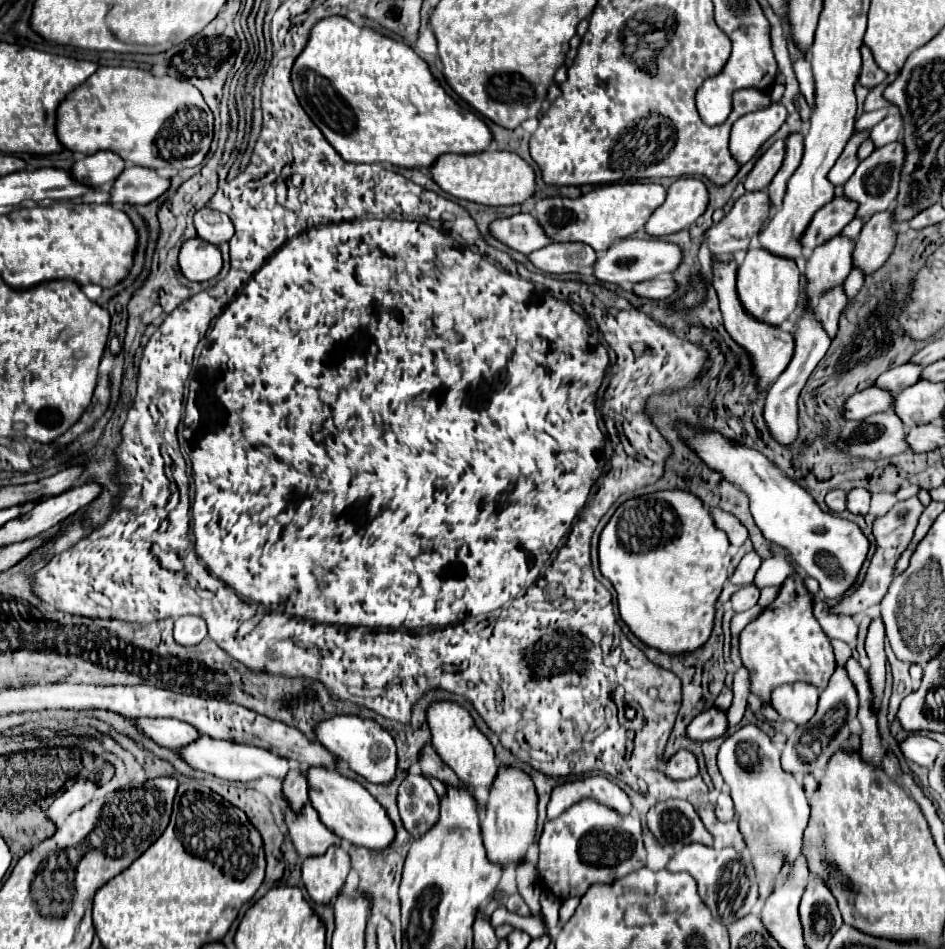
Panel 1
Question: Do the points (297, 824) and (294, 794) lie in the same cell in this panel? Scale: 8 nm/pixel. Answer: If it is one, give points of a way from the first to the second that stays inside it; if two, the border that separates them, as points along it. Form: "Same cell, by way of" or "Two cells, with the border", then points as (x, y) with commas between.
Two cells, with the border (280, 795), (287, 801), (287, 806), (290, 806), (290, 809), (295, 814), (302, 811), (306, 803), (309, 802)

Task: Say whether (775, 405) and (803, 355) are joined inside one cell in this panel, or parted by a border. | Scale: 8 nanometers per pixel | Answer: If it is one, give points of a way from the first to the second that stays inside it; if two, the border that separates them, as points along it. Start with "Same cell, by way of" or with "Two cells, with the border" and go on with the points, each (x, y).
Same cell, by way of (775, 395)

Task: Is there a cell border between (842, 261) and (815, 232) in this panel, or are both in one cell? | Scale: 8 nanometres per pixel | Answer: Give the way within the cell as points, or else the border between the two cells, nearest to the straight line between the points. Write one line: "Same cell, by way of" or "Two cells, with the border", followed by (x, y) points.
Two cells, with the border (803, 274), (804, 269), (806, 269), (806, 261), (814, 252), (814, 249), (819, 244), (825, 243), (828, 239), (841, 233)

